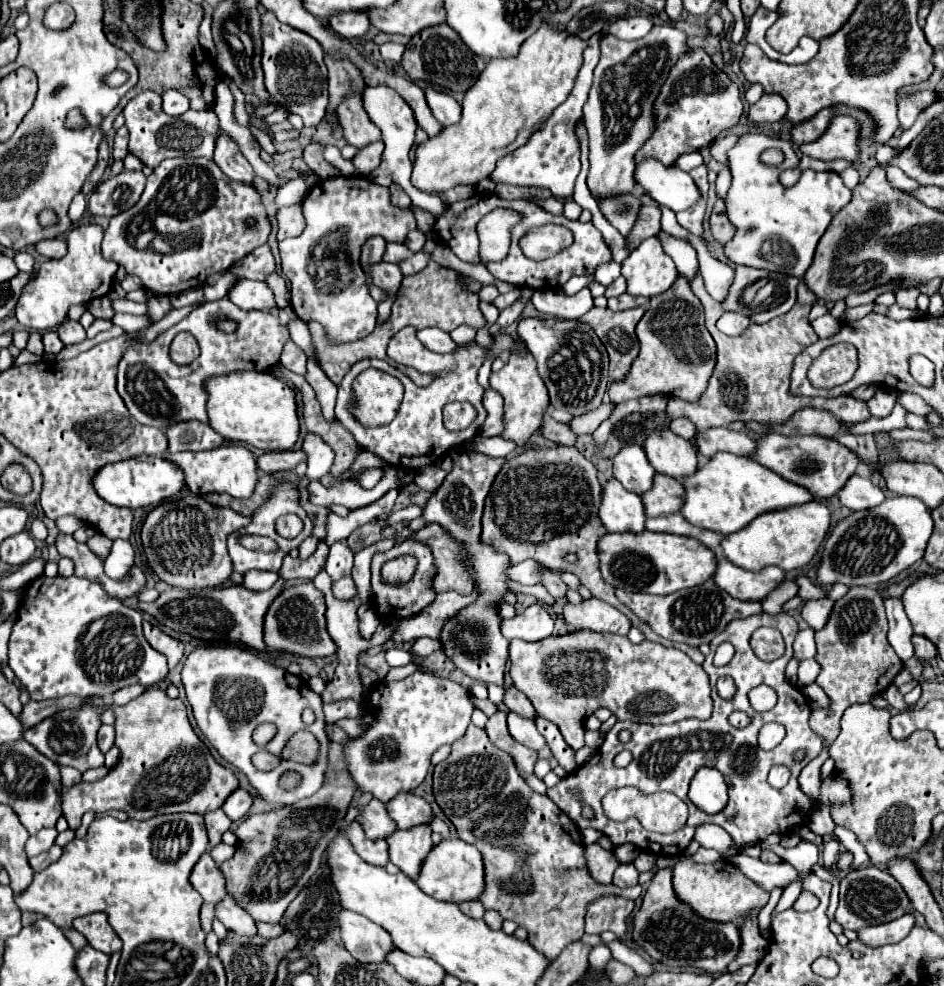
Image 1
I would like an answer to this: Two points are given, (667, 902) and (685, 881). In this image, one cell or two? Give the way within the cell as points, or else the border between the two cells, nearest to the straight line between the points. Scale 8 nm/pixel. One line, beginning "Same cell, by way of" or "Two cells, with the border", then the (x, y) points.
Two cells, with the border (673, 868), (672, 883), (675, 894), (684, 903), (687, 903), (688, 907), (691, 907), (692, 911), (696, 912), (696, 915), (706, 919)

